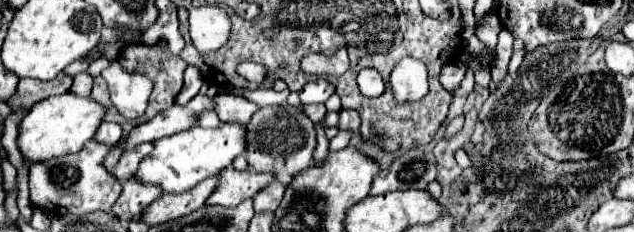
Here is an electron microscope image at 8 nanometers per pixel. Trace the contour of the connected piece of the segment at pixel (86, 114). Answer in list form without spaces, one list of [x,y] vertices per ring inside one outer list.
[[[67,91],[63,95],[47,97],[33,105],[33,109],[23,117],[19,125],[19,137],[17,145],[19,151],[33,163],[33,161],[45,161],[49,157],[59,157],[67,153],[77,153],[83,149],[85,141],[93,139],[99,125],[103,123],[107,109],[93,101],[91,97],[77,97],[75,93]]]

